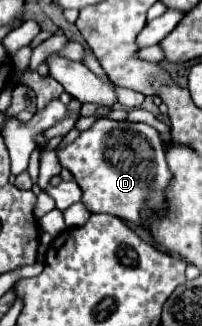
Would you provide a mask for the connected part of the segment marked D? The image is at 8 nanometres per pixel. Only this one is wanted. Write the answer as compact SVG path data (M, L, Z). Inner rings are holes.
M99 119L91 129L83 131L71 145L65 149L57 149L57 157L61 167L67 167L77 185L83 191L83 205L91 213L109 213L127 221L133 221L135 225L141 225L141 207L147 203L155 211L163 209L165 201L165 187L171 181L171 173L165 161L163 143L159 137L159 131L153 129L147 123L129 123L129 121L111 121L111 119Z

